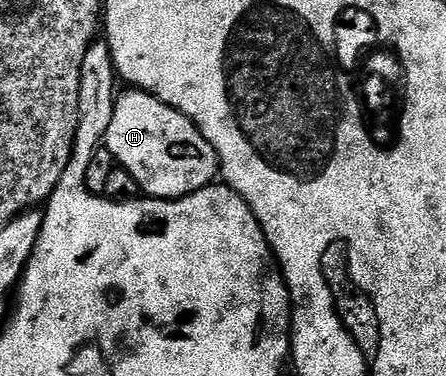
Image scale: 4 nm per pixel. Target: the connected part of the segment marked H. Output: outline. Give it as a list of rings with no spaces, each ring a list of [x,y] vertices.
[[[125,89],[118,94],[115,113],[111,117],[111,125],[107,129],[103,145],[113,154],[116,166],[127,169],[127,173],[135,177],[142,192],[154,199],[182,199],[185,195],[210,186],[219,175],[217,154],[205,140],[203,133],[199,133],[196,125],[183,113],[159,101],[148,91]]]

